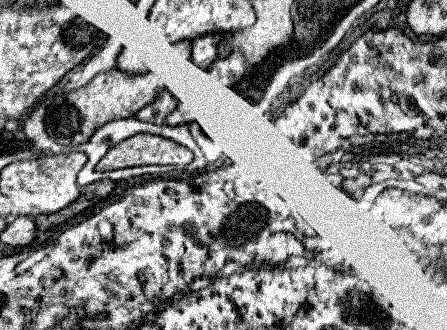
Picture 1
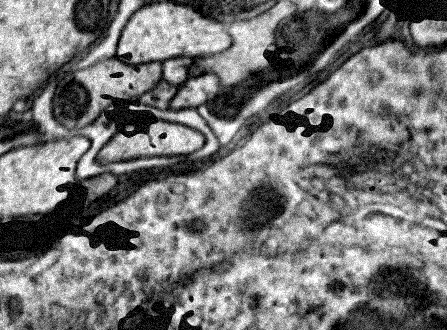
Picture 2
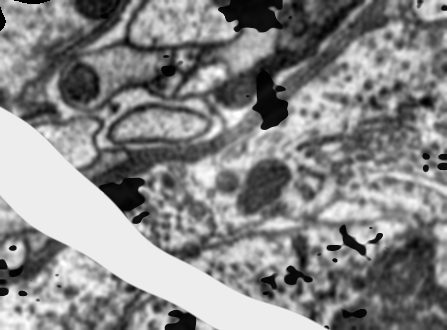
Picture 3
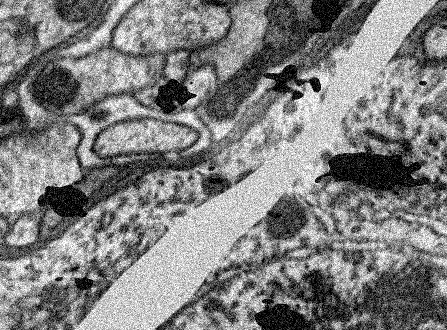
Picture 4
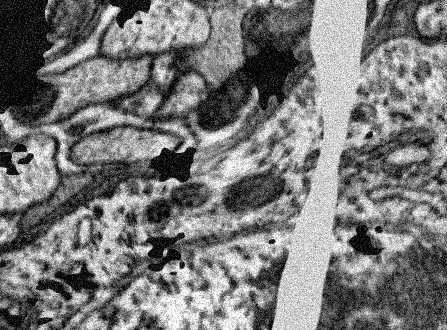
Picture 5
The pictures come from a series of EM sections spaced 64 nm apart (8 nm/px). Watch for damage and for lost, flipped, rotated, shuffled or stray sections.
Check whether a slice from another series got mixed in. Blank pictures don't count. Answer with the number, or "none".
none

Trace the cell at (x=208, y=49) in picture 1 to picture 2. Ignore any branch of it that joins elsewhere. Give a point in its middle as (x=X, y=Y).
(x=176, y=70)

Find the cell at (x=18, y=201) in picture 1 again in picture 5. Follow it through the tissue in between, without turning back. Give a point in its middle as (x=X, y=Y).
(x=6, y=179)

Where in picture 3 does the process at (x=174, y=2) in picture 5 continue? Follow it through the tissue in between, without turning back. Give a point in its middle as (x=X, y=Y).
(x=178, y=16)

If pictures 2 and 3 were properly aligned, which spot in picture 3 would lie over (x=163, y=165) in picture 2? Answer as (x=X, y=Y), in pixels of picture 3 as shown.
(x=165, y=149)

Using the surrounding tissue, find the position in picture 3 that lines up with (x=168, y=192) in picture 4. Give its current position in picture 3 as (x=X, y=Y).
(x=181, y=189)

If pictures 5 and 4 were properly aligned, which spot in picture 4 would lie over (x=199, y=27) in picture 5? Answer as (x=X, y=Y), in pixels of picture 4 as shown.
(x=218, y=24)

